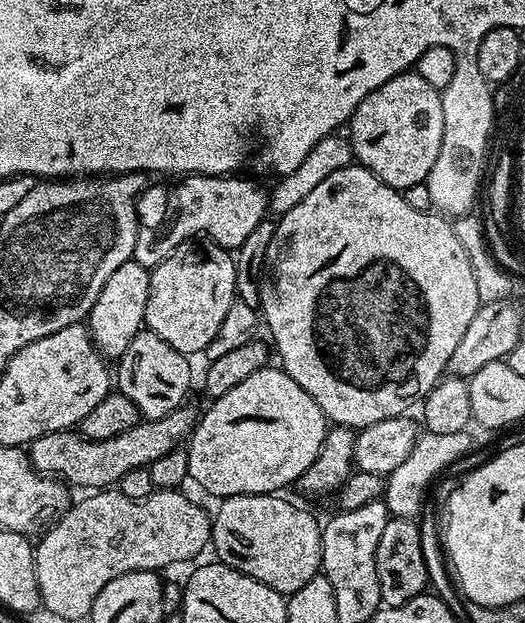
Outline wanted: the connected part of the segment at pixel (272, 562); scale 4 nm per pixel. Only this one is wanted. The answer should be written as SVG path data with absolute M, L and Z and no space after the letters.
M274 493L272 495L230 495L224 500L225 503L218 509L217 515L211 519L211 547L217 550L216 558L222 563L226 563L231 569L235 569L239 573L243 573L247 577L255 577L255 581L259 581L263 585L267 585L271 589L275 589L283 596L291 596L299 589L303 589L303 585L307 585L307 581L311 581L311 577L315 577L321 571L321 528L320 522L313 520L313 515L309 511L304 511L301 507L296 507L289 499L284 499L284 494Z

